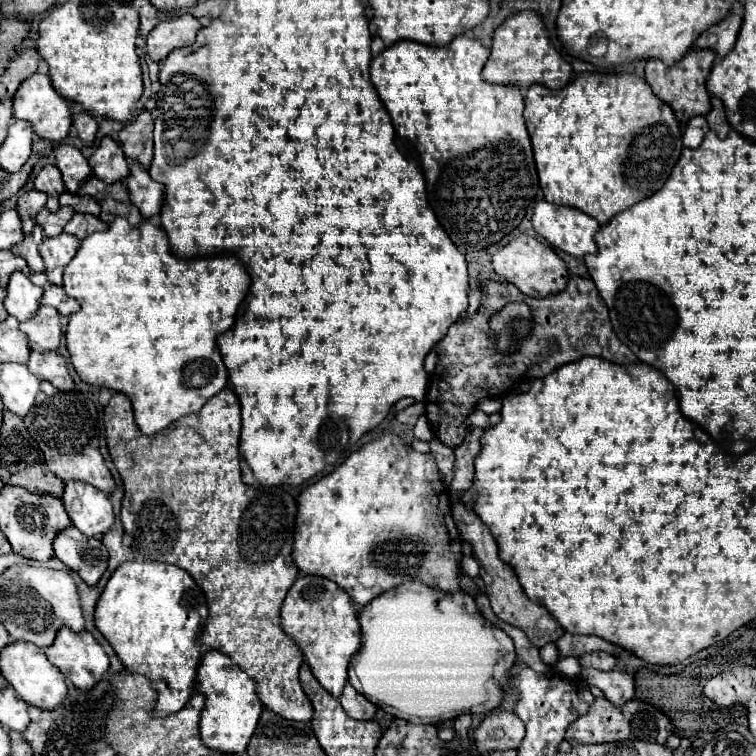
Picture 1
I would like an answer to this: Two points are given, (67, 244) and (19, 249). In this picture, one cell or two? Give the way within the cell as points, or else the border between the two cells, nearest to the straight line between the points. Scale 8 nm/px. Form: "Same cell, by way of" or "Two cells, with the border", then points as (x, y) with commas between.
Two cells, with the border (44, 237), (43, 241), (41, 241), (41, 244), (39, 245), (39, 253), (43, 258), (43, 263), (45, 266), (44, 273)

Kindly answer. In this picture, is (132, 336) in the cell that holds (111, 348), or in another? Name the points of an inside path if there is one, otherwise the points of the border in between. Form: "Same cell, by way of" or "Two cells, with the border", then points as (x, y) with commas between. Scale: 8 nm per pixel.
Same cell, by way of (122, 343)

